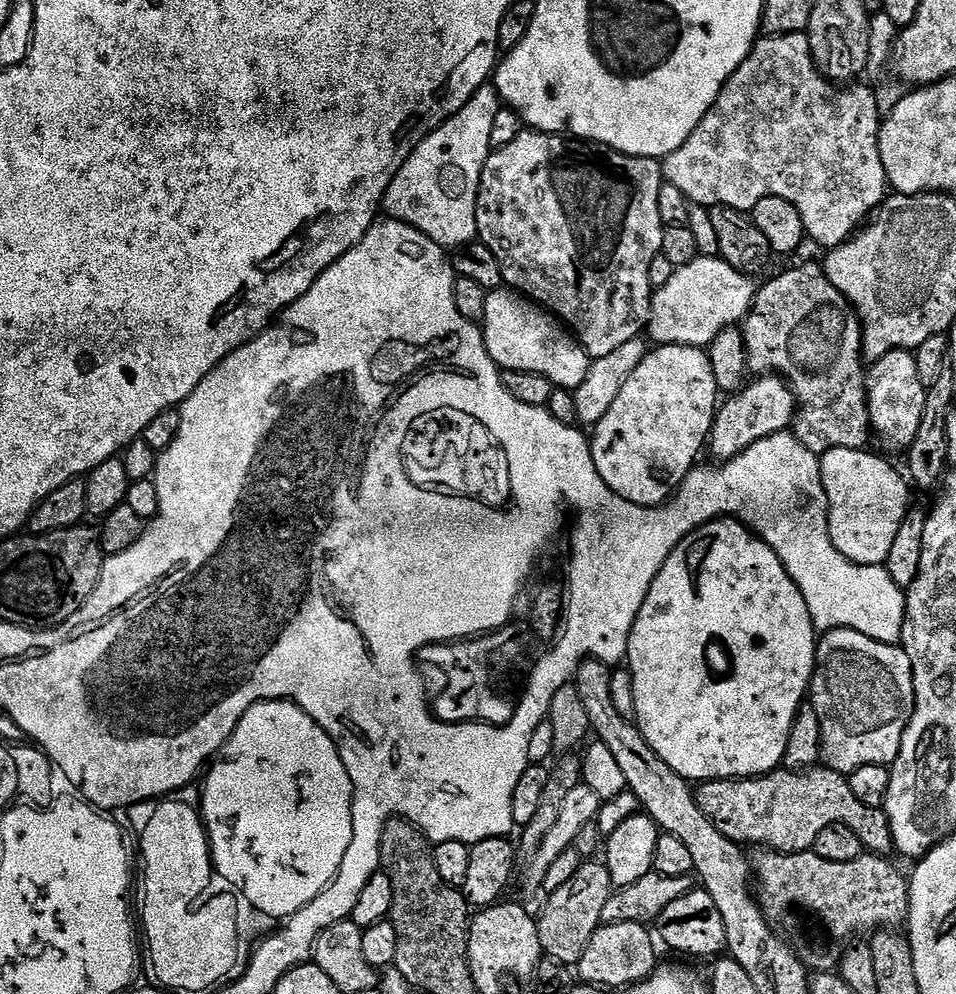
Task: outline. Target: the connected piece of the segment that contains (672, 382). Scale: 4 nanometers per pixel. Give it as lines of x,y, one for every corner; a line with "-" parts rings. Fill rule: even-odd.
662,344
653,347
644,355
642,362
638,362
638,370
634,370
634,374
630,374
630,378
626,378
618,398
614,398
610,410
606,410
606,418
602,418
602,422
595,424
593,432
596,433
591,433
590,443
594,466
598,466
598,474
602,474
602,482
606,482
606,486
610,486
610,490
614,490
614,494
618,494
643,508
655,508
668,503
669,500
673,499
676,489
684,481
686,474
690,474
690,470
697,467
699,460
696,459
699,458
700,451
702,453
705,451
708,437
712,435
712,422
716,418
718,407
716,396
718,397
718,389
714,382
714,370
710,366
710,358
705,349
678,346
677,344

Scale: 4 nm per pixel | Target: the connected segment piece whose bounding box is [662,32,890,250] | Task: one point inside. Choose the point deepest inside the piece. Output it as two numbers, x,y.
779,128

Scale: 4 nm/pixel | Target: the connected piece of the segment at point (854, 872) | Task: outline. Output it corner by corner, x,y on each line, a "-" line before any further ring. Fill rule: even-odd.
760,850
757,853
757,856
754,856
754,884
755,887
760,887
758,903
764,918
779,929
783,939
791,944
796,957
813,973
837,971
846,945
856,938
851,936
856,936
859,932
872,934
881,926
892,930
907,921
909,881
905,873
903,876
891,864
891,859
865,854
859,856
854,862
830,862
813,851
786,854

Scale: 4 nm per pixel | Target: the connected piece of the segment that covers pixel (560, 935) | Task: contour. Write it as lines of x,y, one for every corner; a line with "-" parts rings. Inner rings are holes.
596,862
581,863
578,874
566,886
551,892
544,904
544,913
538,916
543,955
558,958
558,962
569,966
579,965
582,954
586,954
586,946
590,946
590,938
600,929
602,910
614,891
607,863
592,863

